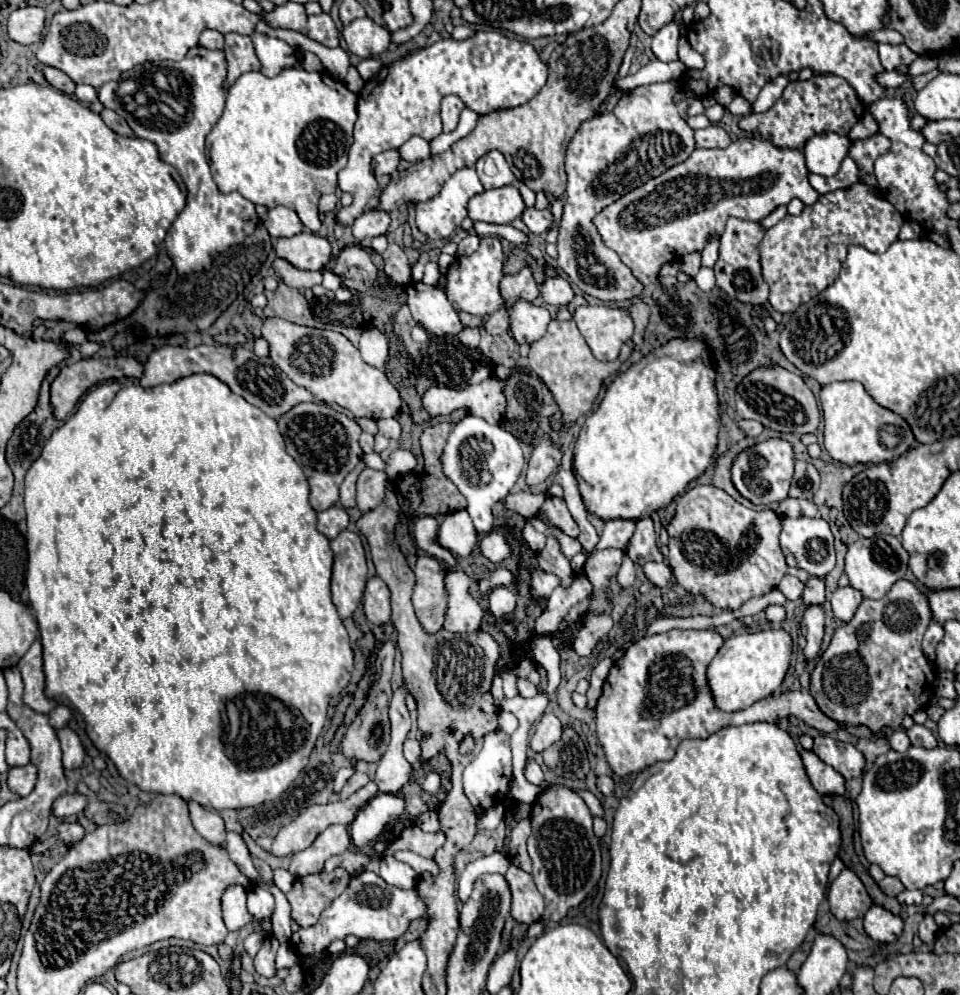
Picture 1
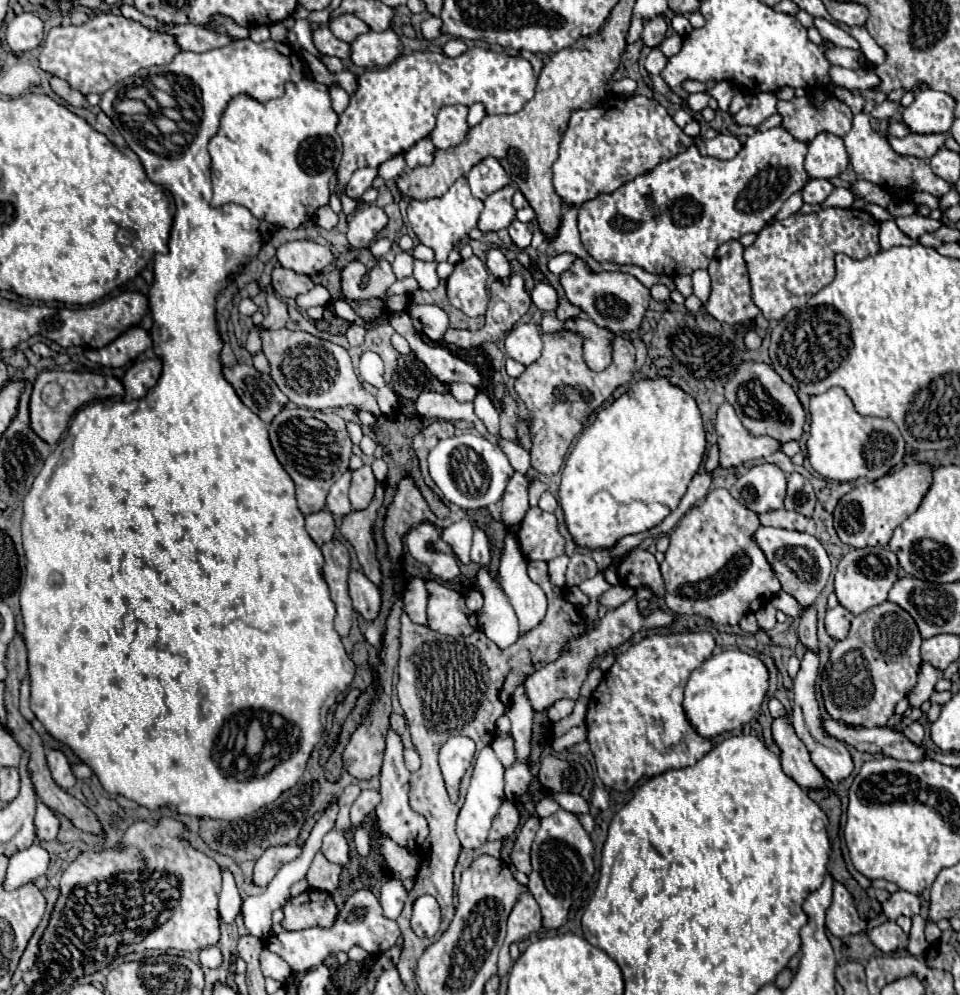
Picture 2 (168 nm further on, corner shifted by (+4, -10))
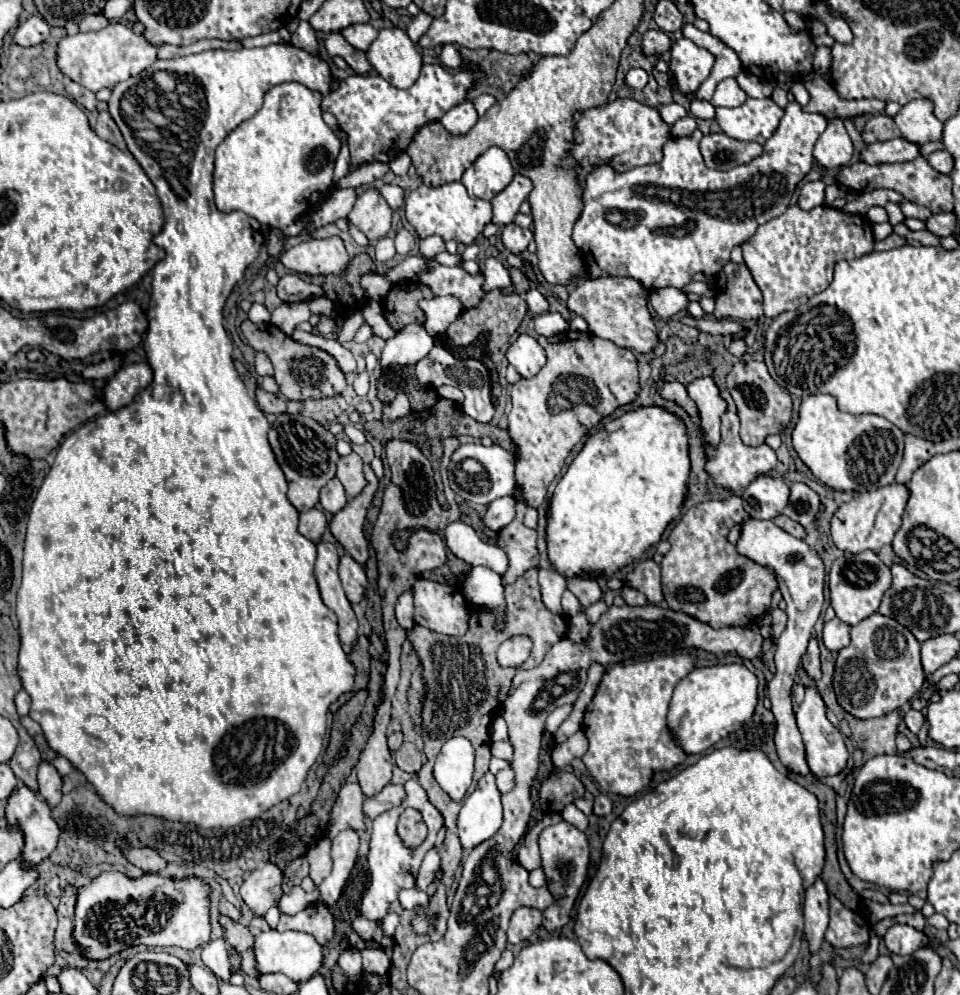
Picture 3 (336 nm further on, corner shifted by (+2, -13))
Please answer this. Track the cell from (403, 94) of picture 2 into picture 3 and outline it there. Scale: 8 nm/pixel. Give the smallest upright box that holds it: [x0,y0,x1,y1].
[321,64,483,168]

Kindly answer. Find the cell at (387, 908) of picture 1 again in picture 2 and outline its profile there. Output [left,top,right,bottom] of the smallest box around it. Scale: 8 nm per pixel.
[265,889,401,973]

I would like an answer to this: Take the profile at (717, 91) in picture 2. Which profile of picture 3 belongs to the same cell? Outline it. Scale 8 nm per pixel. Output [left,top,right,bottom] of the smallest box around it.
[717,98,783,144]

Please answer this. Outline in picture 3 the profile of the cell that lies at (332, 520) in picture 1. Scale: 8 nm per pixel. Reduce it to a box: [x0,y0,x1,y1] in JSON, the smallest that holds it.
[299,508,327,542]

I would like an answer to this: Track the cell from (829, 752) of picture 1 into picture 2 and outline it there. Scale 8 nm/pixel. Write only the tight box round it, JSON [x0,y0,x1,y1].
[793,649,853,783]

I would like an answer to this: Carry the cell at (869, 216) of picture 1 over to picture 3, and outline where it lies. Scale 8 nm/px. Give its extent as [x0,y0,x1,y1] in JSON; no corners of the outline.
[741,206,873,318]

